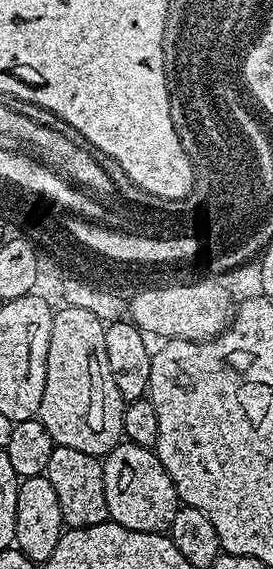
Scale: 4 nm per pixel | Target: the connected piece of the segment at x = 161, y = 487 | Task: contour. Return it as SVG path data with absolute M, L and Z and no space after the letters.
M128 442L119 443L104 457L101 469L112 523L136 532L168 533L179 510L179 501L175 486L154 449Z

